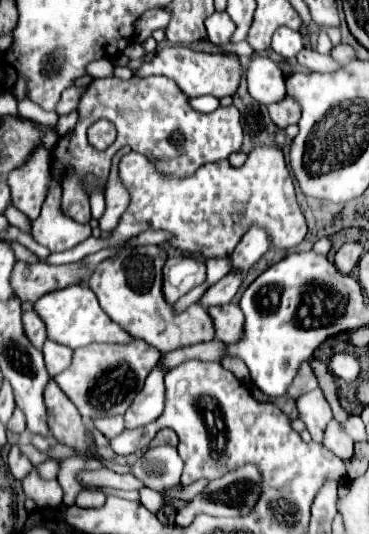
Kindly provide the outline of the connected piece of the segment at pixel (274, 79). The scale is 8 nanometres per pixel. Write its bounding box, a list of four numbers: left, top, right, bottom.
[245,54,285,104]

